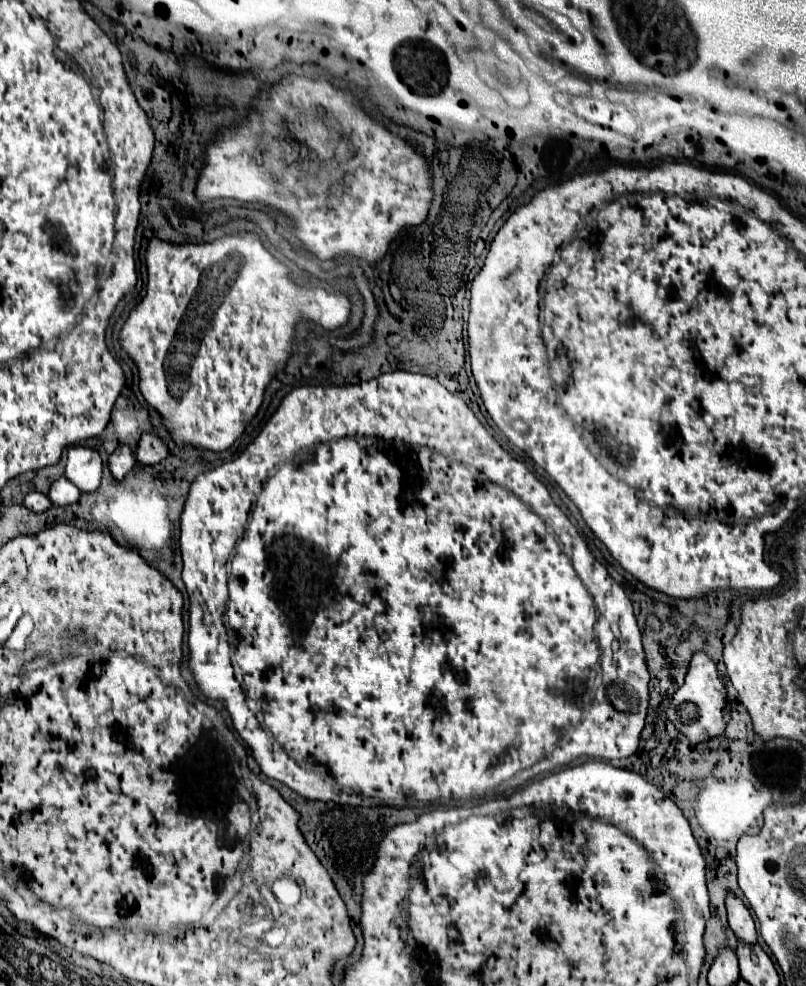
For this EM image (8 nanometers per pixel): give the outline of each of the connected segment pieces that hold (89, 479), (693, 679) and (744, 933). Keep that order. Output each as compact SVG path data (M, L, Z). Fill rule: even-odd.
M68 448L68 462L64 476L80 488L80 492L94 492L102 478L102 460L90 448Z
M696 652L692 656L692 662L690 662L690 668L688 668L688 674L684 678L684 684L672 694L668 706L666 706L666 716L676 724L676 730L680 734L684 734L692 744L700 744L700 742L706 742L706 740L712 740L712 738L718 738L724 734L728 722L730 722L730 714L726 714L726 688L722 684L722 680L718 678L718 672L716 672L716 664L702 652ZM680 702L694 702L700 710L700 718L696 722L692 722L690 726L688 724L682 724L678 718L674 718L674 710L678 708Z
M730 894L726 898L726 908L728 908L728 924L734 932L734 936L738 938L738 942L744 944L756 944L756 928L754 928L754 920L746 908L746 904L736 898L734 894Z

